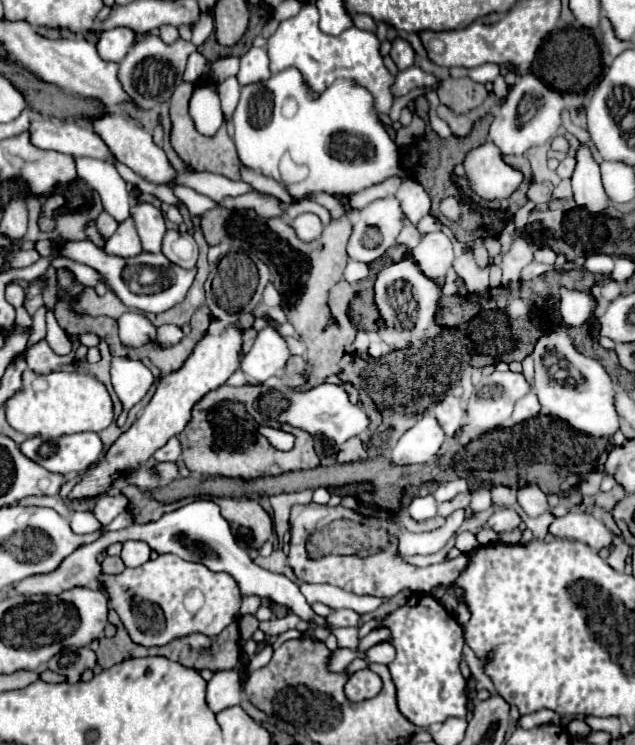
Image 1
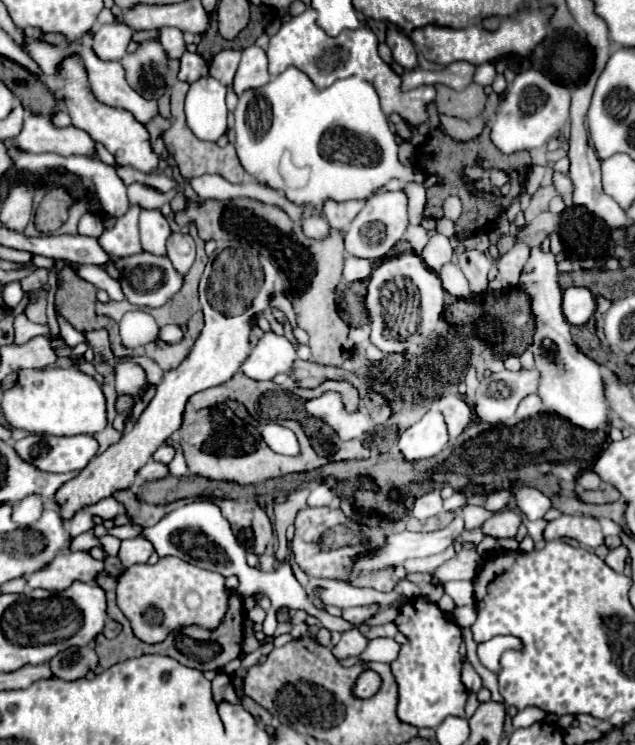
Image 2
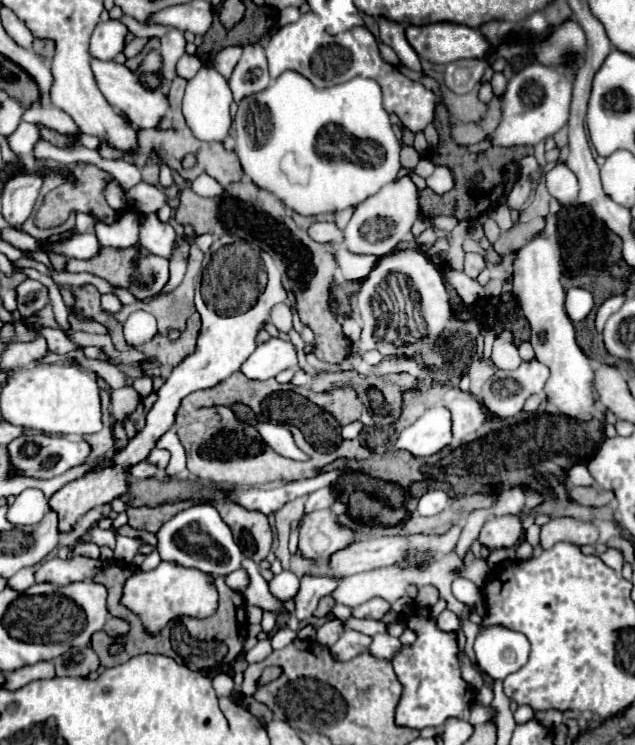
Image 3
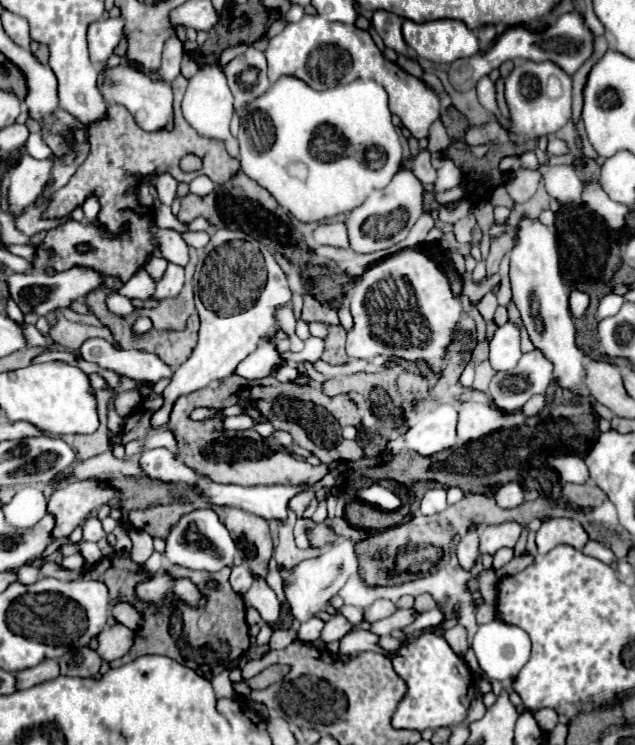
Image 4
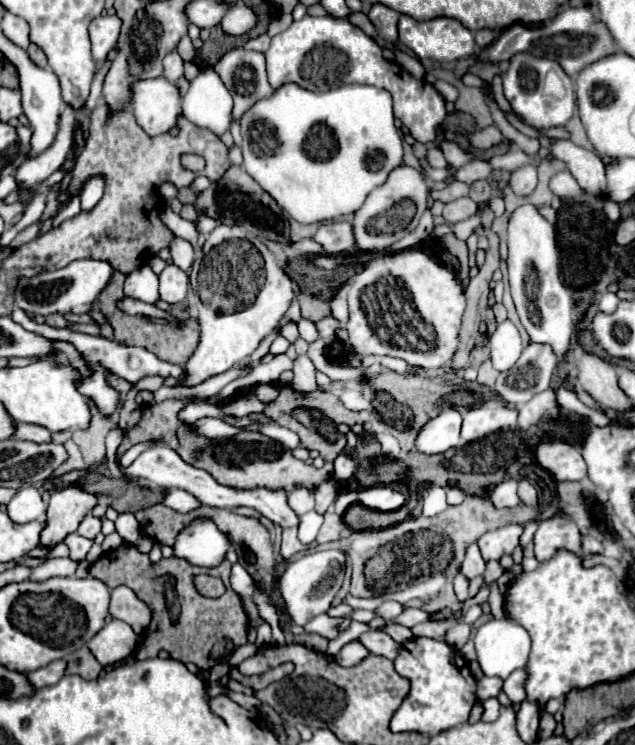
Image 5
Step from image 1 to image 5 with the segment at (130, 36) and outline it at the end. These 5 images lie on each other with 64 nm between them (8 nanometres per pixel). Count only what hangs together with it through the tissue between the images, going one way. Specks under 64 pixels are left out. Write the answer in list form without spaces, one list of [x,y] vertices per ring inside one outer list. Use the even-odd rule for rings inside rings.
[[[98,16],[90,24],[90,42],[94,62],[104,62],[108,52],[116,46],[122,20],[118,16]]]

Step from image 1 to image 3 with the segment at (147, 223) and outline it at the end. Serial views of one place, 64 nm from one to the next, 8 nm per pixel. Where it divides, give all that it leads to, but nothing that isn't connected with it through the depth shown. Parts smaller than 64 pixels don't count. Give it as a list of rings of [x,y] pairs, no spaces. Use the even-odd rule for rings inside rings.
[[[142,214],[140,216],[140,244],[150,254],[172,258],[176,232],[170,226],[170,222],[160,222],[156,214]]]

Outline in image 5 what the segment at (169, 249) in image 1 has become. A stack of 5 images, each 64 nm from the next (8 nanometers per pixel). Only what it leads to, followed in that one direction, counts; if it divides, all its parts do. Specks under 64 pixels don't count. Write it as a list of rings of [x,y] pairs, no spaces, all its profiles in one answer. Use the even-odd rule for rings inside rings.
[[[166,264],[160,274],[160,300],[164,302],[180,302],[188,294],[188,276],[174,264]]]

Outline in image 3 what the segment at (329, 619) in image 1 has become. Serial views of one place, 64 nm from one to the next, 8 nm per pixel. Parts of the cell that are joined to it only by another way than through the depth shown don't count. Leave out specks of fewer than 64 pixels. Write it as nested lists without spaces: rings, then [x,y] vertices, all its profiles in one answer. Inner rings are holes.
[[[372,598],[368,600],[366,604],[360,604],[352,610],[352,616],[354,618],[370,618],[370,620],[378,620],[382,618],[386,612],[390,610],[390,604],[386,600],[380,600],[380,598]]]

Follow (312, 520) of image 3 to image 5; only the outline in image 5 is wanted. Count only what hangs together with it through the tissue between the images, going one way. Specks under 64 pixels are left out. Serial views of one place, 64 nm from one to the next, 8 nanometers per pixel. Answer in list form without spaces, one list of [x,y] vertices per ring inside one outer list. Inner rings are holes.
[[[328,480],[328,482],[322,482],[316,490],[316,512],[318,514],[324,514],[326,512],[326,508],[330,506],[330,502],[334,500],[334,496],[336,496],[336,482],[334,480]]]

